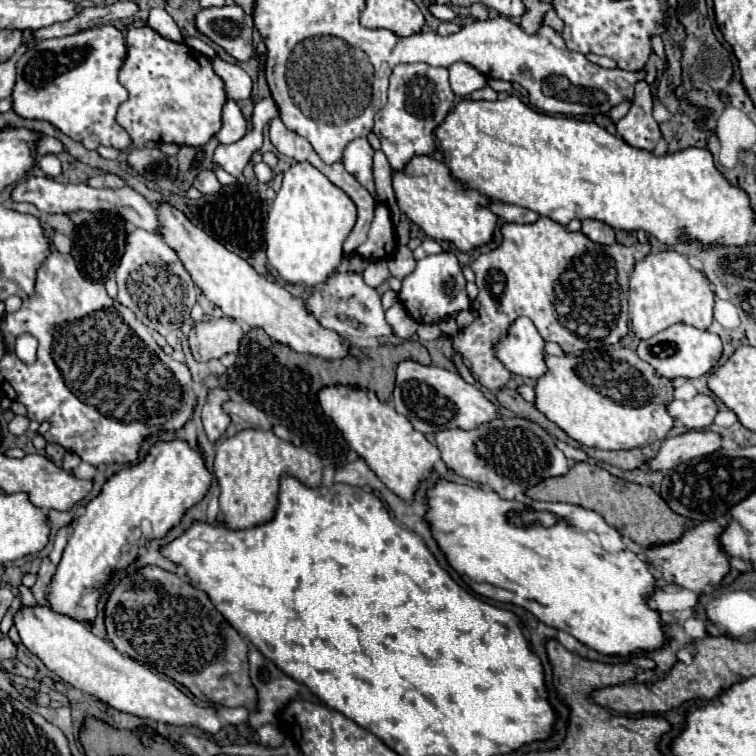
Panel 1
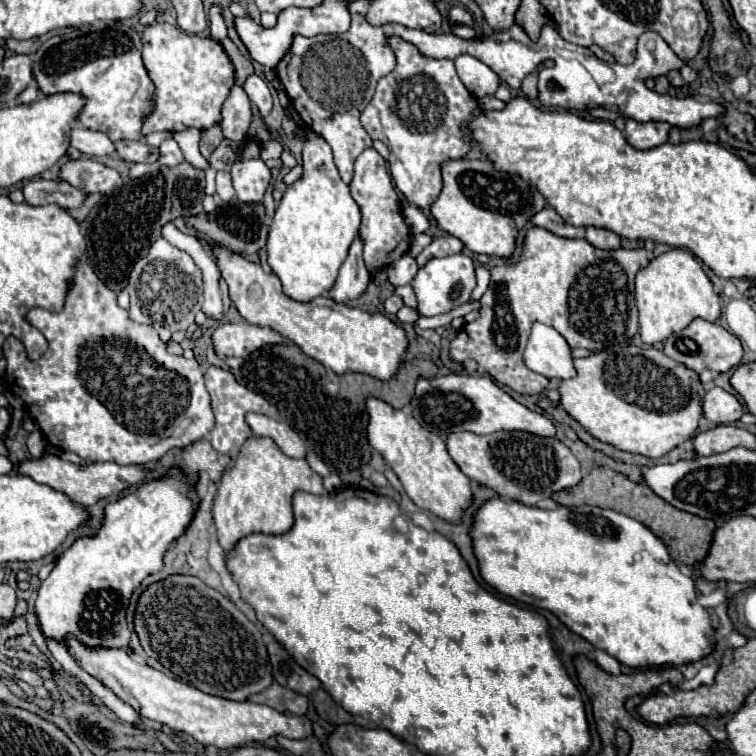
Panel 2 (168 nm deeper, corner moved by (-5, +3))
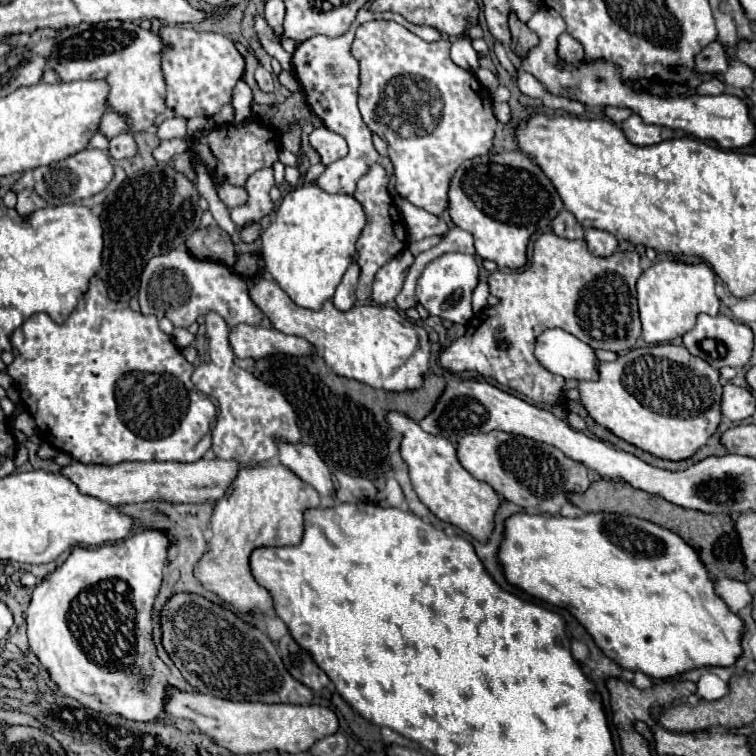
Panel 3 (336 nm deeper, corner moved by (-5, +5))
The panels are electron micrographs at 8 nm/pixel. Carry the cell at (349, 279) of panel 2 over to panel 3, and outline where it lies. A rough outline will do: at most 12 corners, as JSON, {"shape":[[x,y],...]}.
{"shape":[[359,266],[345,272],[333,304],[337,310],[355,306]]}

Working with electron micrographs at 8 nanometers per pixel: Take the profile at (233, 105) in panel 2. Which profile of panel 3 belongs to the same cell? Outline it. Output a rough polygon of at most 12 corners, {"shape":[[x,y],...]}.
{"shape":[[239,80],[233,92],[235,120],[251,120],[251,88]]}

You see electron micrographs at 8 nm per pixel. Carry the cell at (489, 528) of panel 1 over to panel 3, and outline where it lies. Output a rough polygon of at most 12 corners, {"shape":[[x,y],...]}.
{"shape":[[515,514],[511,584],[655,680],[733,666],[745,622],[633,516]]}

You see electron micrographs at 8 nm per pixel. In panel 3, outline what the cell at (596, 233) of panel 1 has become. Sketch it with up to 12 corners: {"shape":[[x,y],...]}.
{"shape":[[597,228],[585,230],[585,242],[595,256],[617,252],[617,238]]}

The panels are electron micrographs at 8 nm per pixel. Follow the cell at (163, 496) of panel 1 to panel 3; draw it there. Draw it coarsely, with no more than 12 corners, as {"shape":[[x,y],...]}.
{"shape":[[169,540],[73,548],[29,648],[93,712],[171,722],[153,640]]}

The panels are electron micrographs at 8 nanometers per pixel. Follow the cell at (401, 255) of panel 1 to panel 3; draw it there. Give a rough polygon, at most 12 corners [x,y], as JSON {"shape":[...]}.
{"shape":[[415,256],[389,260],[373,278],[375,304],[391,304]]}

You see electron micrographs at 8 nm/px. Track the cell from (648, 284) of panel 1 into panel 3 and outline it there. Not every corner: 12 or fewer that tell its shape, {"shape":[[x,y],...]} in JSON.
{"shape":[[661,260],[637,280],[643,340],[719,314],[707,264]]}

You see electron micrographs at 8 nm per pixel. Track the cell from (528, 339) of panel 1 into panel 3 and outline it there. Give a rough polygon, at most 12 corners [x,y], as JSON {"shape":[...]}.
{"shape":[[549,328],[537,360],[565,380],[597,380],[595,350]]}

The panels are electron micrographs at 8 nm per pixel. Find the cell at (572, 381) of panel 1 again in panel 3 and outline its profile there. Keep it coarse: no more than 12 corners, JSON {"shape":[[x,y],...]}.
{"shape":[[633,348],[581,382],[589,416],[663,460],[721,424],[719,370]]}

